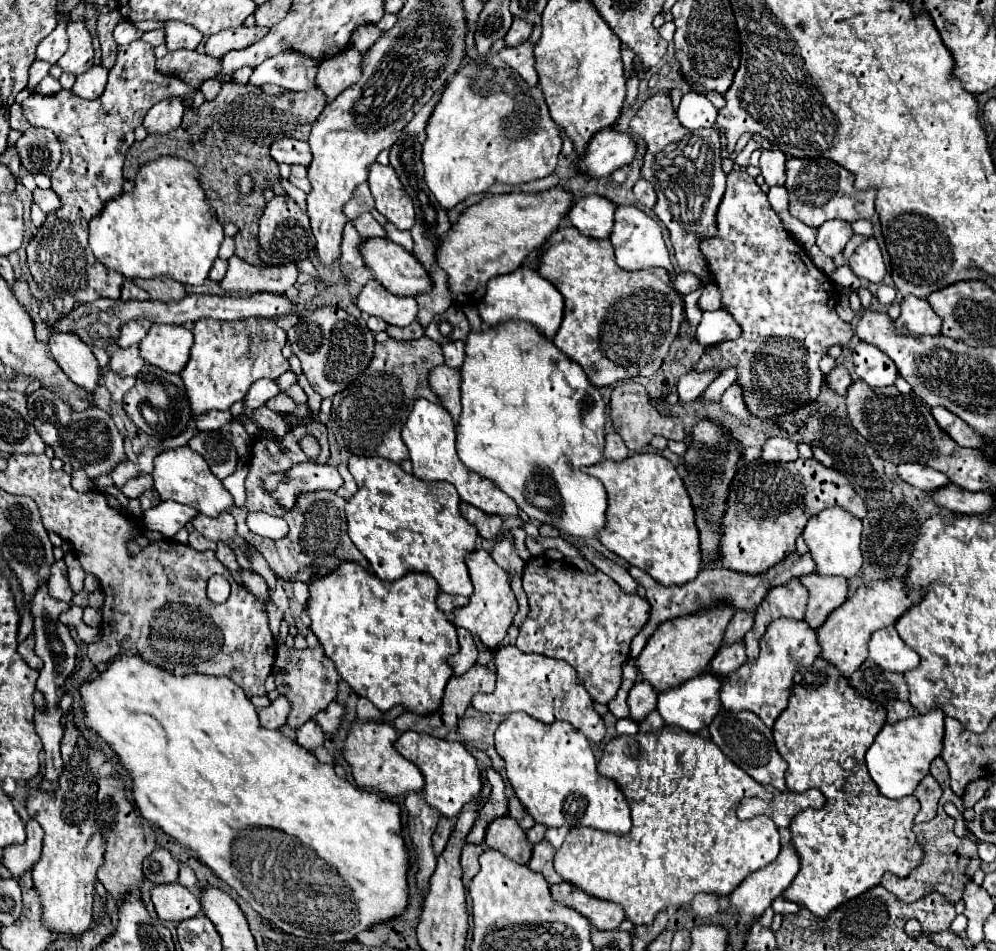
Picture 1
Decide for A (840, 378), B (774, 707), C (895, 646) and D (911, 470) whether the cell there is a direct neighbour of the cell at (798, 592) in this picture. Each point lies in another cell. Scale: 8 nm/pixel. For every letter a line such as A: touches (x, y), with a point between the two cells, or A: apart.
A: apart
B: touches (765, 631)
C: apart
D: apart

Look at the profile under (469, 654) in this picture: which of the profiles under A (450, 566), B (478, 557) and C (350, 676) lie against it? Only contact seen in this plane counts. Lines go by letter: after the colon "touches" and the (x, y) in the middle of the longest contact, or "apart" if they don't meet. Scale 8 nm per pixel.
A: apart
B: touches (466, 629)
C: touches (454, 654)

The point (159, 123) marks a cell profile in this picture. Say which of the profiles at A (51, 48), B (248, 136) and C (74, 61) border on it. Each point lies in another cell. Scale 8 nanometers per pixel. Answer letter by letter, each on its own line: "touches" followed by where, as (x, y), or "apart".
A: apart
B: touches (173, 129)
C: apart

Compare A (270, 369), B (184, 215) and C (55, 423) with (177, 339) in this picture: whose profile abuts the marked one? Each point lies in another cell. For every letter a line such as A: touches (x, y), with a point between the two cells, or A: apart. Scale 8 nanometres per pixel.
A: touches (189, 353)
B: apart
C: apart

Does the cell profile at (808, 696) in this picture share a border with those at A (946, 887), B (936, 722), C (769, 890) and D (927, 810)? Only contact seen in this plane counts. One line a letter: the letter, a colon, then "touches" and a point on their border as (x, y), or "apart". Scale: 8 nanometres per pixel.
A: touches (916, 866)
B: touches (871, 776)
C: touches (799, 866)
D: touches (919, 807)

